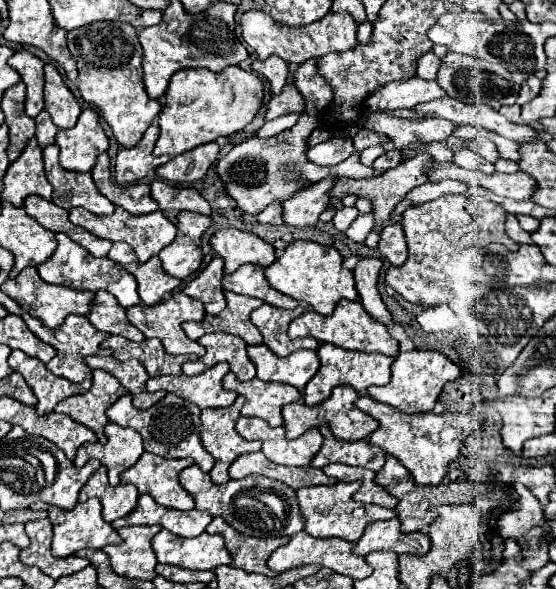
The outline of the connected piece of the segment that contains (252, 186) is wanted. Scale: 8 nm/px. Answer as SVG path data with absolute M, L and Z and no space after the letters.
M301 115L293 129L283 131L277 137L271 137L271 139L249 137L245 141L241 141L239 145L235 145L217 163L217 175L223 181L223 187L229 193L229 197L233 197L237 201L239 209L243 209L245 213L257 215L269 203L273 203L273 201L281 201L283 203L293 193L297 193L299 187L301 187L299 179L307 179L309 183L317 183L317 181L321 181L321 179L325 179L325 177L332 174L333 169L334 175L342 175L342 177L351 179L383 175L383 171L377 171L373 167L361 165L359 153L353 153L348 159L334 167L319 166L311 163L307 159L307 145L305 145L305 141L307 141L307 137L311 135L313 129L315 129L315 117Z

